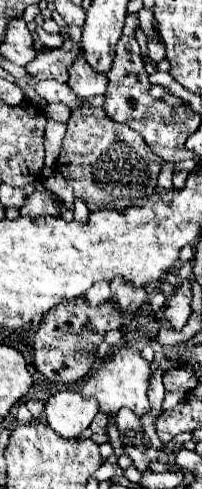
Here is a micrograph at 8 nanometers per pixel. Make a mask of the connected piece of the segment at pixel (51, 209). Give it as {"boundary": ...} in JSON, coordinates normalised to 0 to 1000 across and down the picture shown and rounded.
{"boundary":[[[178,391],[149,399],[99,427],[119,444],[178,448],[178,444],[228,444],[228,440],[297,440],[297,423],[277,415],[277,403],[248,391]]]}

